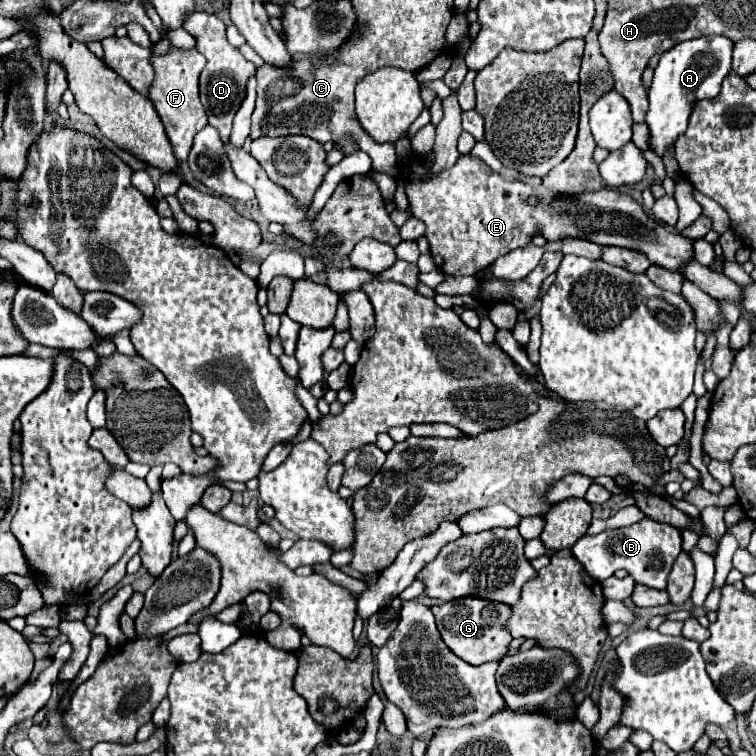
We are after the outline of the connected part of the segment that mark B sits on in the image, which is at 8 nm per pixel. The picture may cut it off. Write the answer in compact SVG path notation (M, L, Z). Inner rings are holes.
M644 517L640 523L630 525L630 527L620 527L620 529L606 529L598 535L584 535L578 539L572 547L576 559L584 565L588 575L594 579L606 579L610 577L616 569L626 569L636 583L648 585L654 589L666 589L666 577L680 555L682 549L682 537L680 531L672 525L652 521L650 517ZM658 553L662 555L662 569L656 567Z

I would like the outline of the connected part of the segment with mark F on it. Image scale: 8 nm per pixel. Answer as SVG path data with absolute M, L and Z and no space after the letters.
M172 47L164 55L152 55L154 81L148 89L148 99L154 103L156 113L160 115L166 135L174 147L174 155L178 161L186 161L194 135L208 125L208 115L198 99L198 77L206 65L206 59L196 49L176 49Z

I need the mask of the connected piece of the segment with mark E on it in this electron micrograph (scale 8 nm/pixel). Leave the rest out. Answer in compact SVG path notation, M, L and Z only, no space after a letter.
M410 153L404 165L400 167L400 177L402 175L406 183L406 195L410 201L410 213L412 217L424 221L428 243L430 243L430 237L434 239L434 253L430 251L430 255L438 271L444 275L476 275L478 271L494 263L498 257L502 257L504 253L516 247L528 245L534 235L542 235L546 241L580 237L580 239L588 239L604 247L614 245L614 247L636 249L644 253L654 265L660 265L672 271L680 271L680 265L694 257L690 239L650 219L630 195L620 193L618 189L602 187L598 191L584 191L578 195L560 195L544 185L532 187L520 179L508 181L500 173L492 171L482 159L472 157L472 155L460 155L452 167L442 169L438 175L426 177L426 175L420 175L420 157Z

